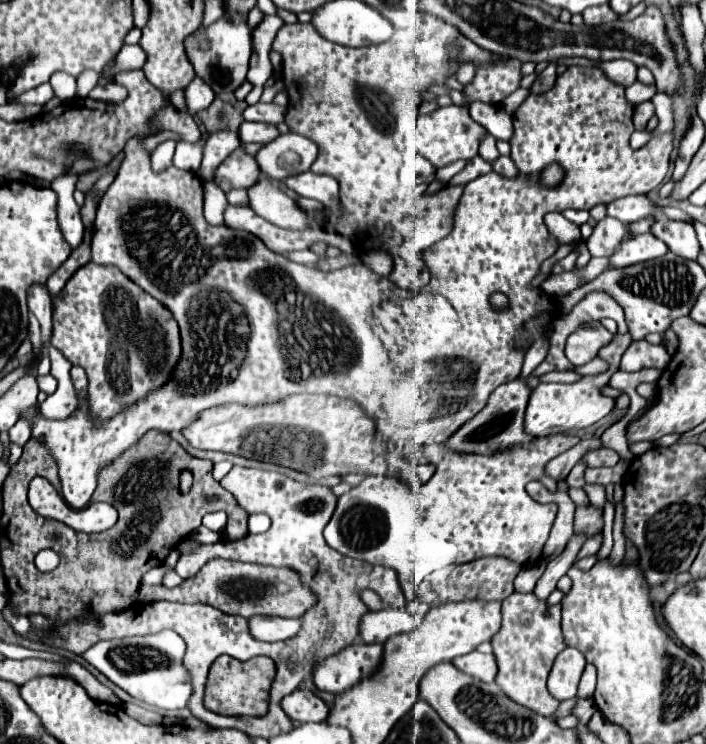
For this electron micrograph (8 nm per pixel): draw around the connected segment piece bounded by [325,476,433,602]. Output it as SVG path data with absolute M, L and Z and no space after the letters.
M367 476L357 488L339 496L337 508L325 526L327 544L343 556L393 568L409 602L415 600L419 582L433 566L411 554L411 522L421 522L413 500L415 494L405 482L389 476Z

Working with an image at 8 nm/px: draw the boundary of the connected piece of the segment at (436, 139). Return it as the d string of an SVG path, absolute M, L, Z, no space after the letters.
M449 106L449 108L439 108L429 116L421 116L419 120L419 128L423 132L423 136L427 136L429 148L421 148L419 152L435 166L435 168L443 168L455 160L469 160L473 156L477 156L477 148L479 148L479 140L485 134L485 128L479 126L477 122L473 122L473 118L469 116L469 110L463 106Z

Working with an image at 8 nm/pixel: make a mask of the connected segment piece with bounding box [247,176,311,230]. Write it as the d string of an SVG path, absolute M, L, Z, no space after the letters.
M261 178L249 192L249 206L251 210L265 218L267 222L279 226L279 228L291 228L291 230L305 230L309 226L307 214L295 204L293 198L289 198L281 188L277 180Z

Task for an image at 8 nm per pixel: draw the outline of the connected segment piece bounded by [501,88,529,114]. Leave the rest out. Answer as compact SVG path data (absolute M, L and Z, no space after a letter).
M519 88L517 92L513 92L505 102L501 102L501 106L509 112L509 114L513 114L517 108L519 108L519 104L525 100L529 96L529 90L525 90L525 88Z

